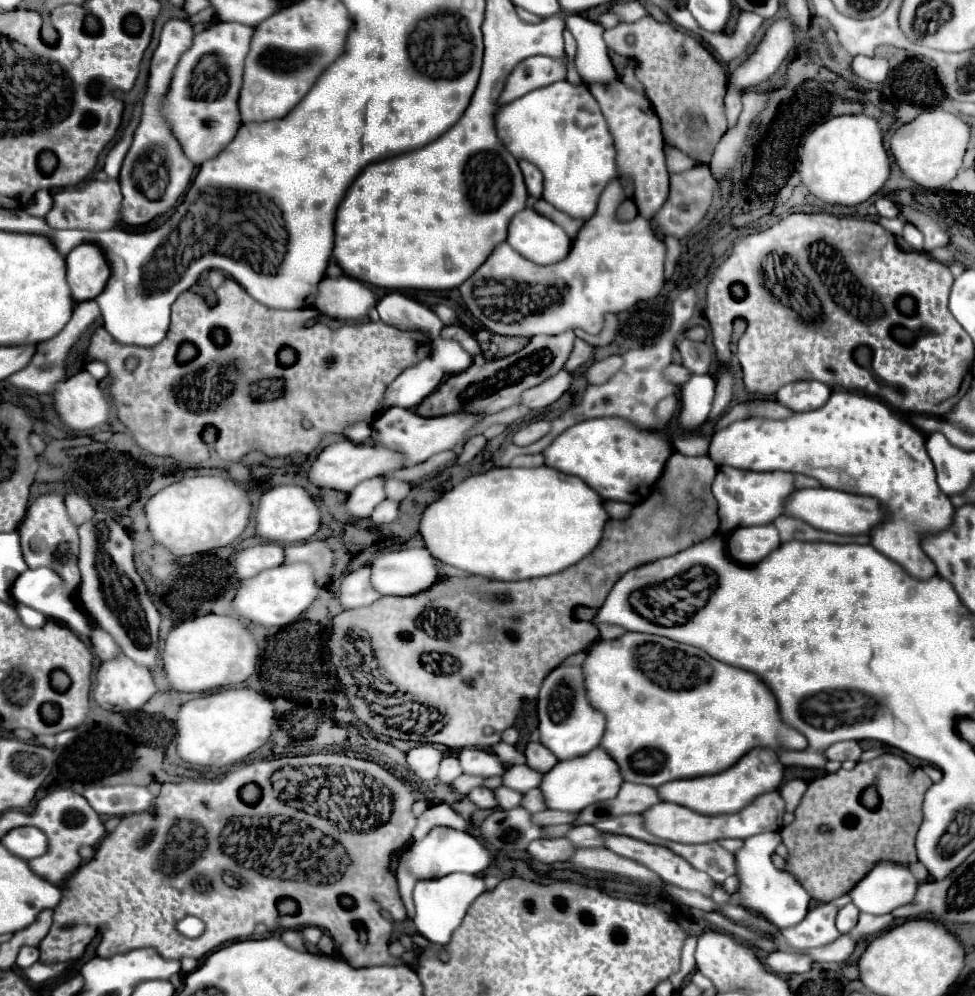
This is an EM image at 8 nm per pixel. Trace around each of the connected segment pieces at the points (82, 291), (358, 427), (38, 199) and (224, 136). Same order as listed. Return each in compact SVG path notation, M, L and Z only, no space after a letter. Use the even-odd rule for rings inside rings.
M84 243L66 255L66 279L76 301L94 299L106 285L108 277L110 267L98 245Z
M356 421L344 429L344 437L352 443L364 443L370 437L370 423L368 421Z
M38 191L38 193L34 195L34 201L26 207L26 211L28 211L30 215L44 217L44 215L50 211L50 207L52 207L52 197L50 197L50 193L48 193L48 191Z
M214 23L212 27L194 35L190 49L182 53L174 69L170 87L162 97L162 117L180 143L184 155L194 165L202 165L218 155L234 139L238 127L242 125L238 93L250 35L252 27L240 23ZM194 71L202 73L196 75ZM200 75L204 77L198 79Z

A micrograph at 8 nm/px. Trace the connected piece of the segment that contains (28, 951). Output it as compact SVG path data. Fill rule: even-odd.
M22 947L18 953L18 959L16 959L16 967L24 969L36 961L38 961L38 947Z

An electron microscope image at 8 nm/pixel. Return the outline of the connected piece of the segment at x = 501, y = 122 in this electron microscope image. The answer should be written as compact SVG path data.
M558 81L534 89L508 105L500 105L494 115L498 139L516 161L530 161L544 175L542 197L556 209L576 219L590 219L606 183L616 177L614 145L596 99L586 85Z

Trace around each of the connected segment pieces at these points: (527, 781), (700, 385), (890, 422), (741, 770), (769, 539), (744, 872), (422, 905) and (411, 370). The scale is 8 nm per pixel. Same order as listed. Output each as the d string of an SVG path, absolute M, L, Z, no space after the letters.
M510 765L506 767L504 775L502 775L502 785L510 787L514 791L528 791L538 787L538 783L542 781L542 773L526 767L526 765Z
M692 373L690 379L680 385L678 425L682 429L690 431L706 421L714 401L714 385L716 381L710 375L696 375L696 373Z
M834 391L824 407L796 413L790 419L776 421L766 417L752 417L734 421L730 427L724 427L712 435L708 457L714 459L716 465L730 465L736 469L802 473L818 479L822 487L878 499L890 517L884 517L876 527L872 527L870 545L874 545L874 549L878 549L888 559L896 561L908 575L926 581L936 575L936 565L922 551L922 537L946 531L954 523L954 505L936 485L934 465L926 453L924 441L924 433L916 431L908 419L896 415L896 411L886 403L862 393Z
M754 747L738 763L734 763L730 769L722 773L670 781L660 785L656 791L662 801L684 805L696 813L726 815L726 813L738 813L746 805L750 805L758 795L776 791L782 785L782 777L784 777L784 765L778 761L776 753L768 747Z
M772 523L760 527L738 527L728 539L728 551L740 563L758 563L778 545L778 529Z
M762 833L756 837L748 837L744 845L734 853L736 859L736 877L738 877L738 895L740 905L744 909L750 909L758 915L762 915L766 921L776 925L778 929L794 927L800 923L800 919L806 915L810 905L810 895L802 889L802 885L786 871L780 871L772 863L772 853L780 843L780 835L774 833Z
M450 873L440 879L418 881L414 887L414 905L416 905L414 925L418 933L432 943L440 943L440 945L448 943L454 929L462 923L470 903L484 891L486 891L484 879L476 875L466 875L466 873Z
M442 337L434 339L434 351L430 357L422 359L420 363L404 369L384 391L384 397L382 397L382 409L388 409L388 407L404 407L404 409L410 409L410 407L416 407L426 395L430 395L430 391L434 391L434 387L438 387L438 383L446 377L446 375L452 375L459 373L467 369L474 363L474 357L466 352L458 342L454 340L445 340Z

